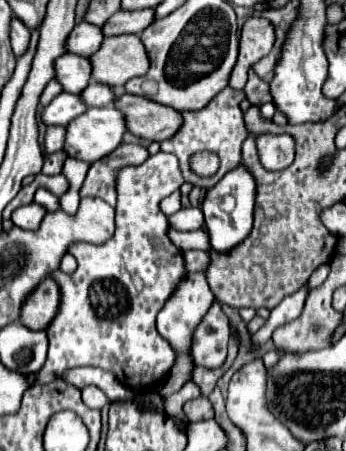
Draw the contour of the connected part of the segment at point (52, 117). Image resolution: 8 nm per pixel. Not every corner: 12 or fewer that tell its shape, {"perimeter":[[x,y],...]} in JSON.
{"perimeter":[[62,92],[42,110],[46,126],[66,126],[86,106]]}

